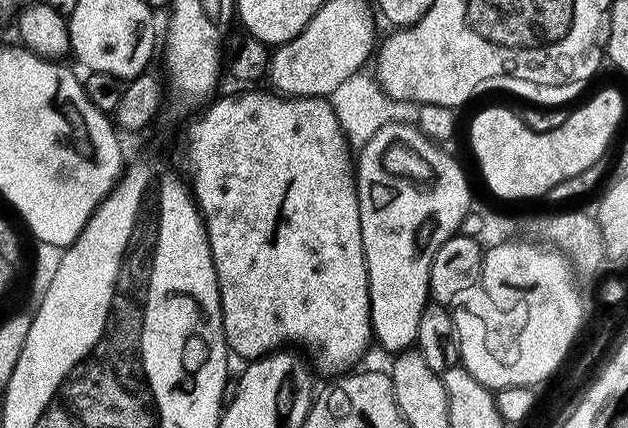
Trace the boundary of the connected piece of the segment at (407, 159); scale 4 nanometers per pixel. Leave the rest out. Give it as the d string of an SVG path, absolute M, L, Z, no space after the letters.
M390 123L376 130L356 156L360 230L370 283L370 331L376 344L387 348L390 354L415 347L420 314L424 314L424 306L431 299L432 258L436 258L436 250L459 231L465 216L472 211L466 172L442 148L445 147L435 143L418 126Z

